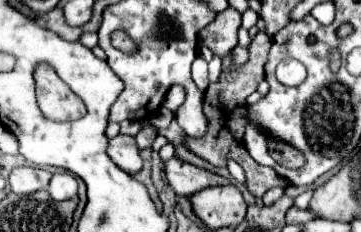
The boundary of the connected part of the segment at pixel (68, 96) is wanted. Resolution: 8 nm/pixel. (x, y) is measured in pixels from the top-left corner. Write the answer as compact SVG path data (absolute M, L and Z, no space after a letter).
M48 64L37 65L35 72L37 82L37 102L47 120L57 122L71 122L85 116L85 104L51 72Z

